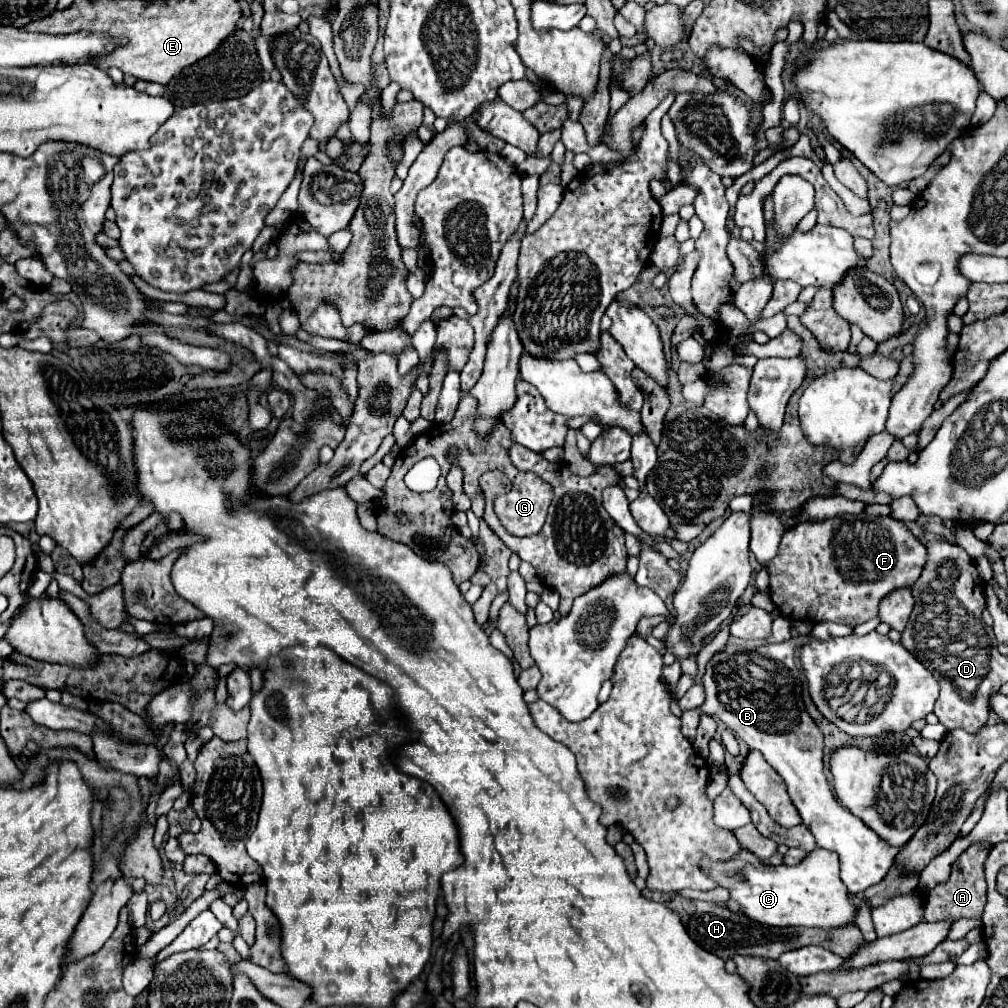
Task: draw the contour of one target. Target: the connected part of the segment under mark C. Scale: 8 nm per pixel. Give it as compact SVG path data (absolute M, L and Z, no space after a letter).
M823 848L811 850L797 866L763 866L751 852L741 850L739 858L731 862L707 862L707 874L715 876L717 882L731 892L731 898L741 904L741 912L755 922L763 922L767 926L813 926L813 928L841 928L853 922L857 906L849 900L851 892L839 878L839 858L835 852L827 852Z

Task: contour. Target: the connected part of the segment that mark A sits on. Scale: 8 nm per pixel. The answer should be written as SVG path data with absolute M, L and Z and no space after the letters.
M975 842L965 852L959 854L959 858L951 866L951 876L945 882L939 882L927 898L925 906L925 920L927 922L939 922L939 918L979 918L983 914L985 902L987 902L987 882L985 882L985 858L989 856L991 844L987 842Z

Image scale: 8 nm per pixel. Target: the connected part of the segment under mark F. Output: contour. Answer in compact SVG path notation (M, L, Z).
M841 514L821 522L801 522L789 528L779 544L779 552L765 566L771 578L769 596L781 616L805 622L847 622L849 626L863 624L875 618L879 602L895 588L915 584L927 560L925 546L907 530L907 526L891 516Z

